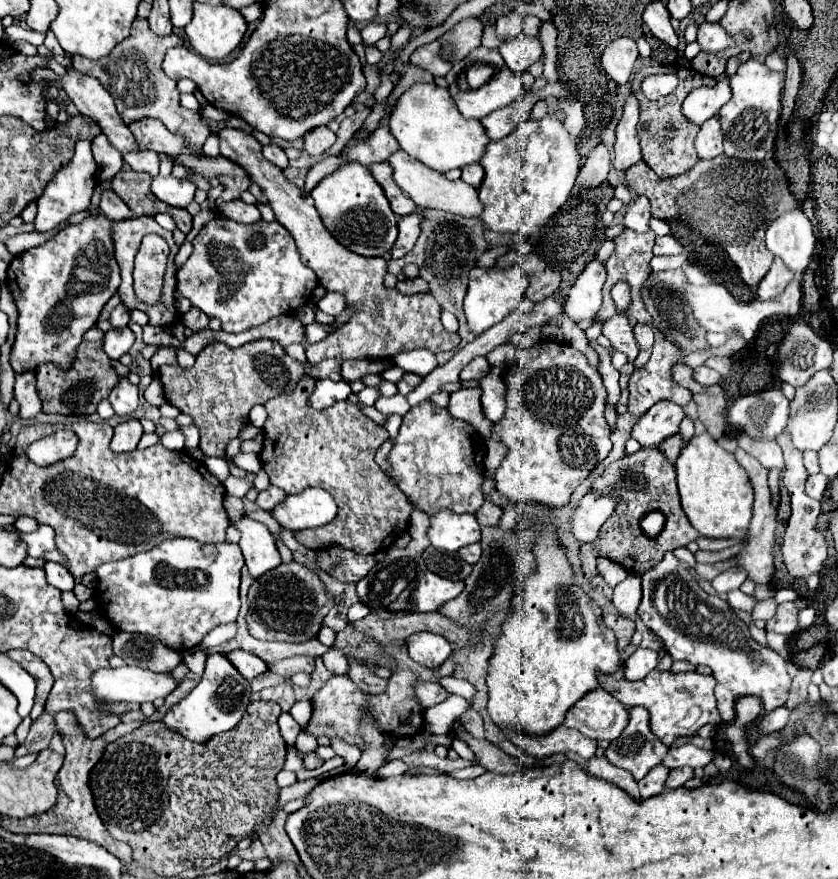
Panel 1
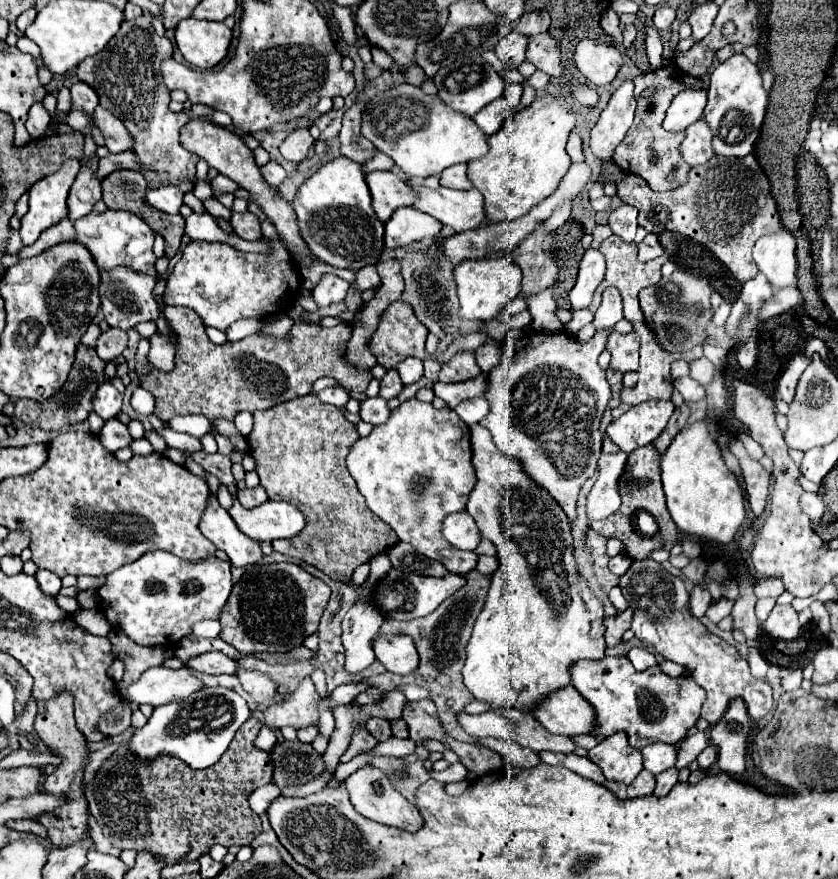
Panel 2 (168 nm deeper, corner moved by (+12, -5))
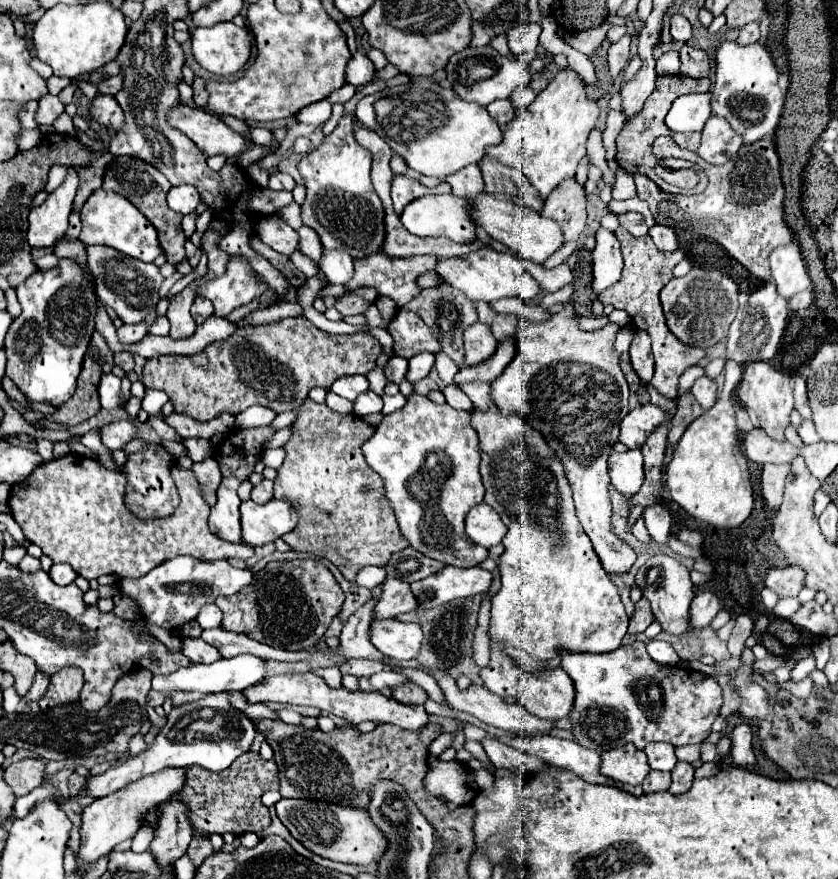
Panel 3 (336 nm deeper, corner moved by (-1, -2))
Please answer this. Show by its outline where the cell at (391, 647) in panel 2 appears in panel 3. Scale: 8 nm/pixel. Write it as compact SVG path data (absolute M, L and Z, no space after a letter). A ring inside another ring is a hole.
M398 619L374 621L370 631L372 645L386 657L408 661L416 659L422 649L422 627L418 623L402 623Z

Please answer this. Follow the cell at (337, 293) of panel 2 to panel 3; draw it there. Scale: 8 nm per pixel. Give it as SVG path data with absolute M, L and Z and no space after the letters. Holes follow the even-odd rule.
M324 251L320 269L330 285L346 285L354 277L354 259L344 251Z

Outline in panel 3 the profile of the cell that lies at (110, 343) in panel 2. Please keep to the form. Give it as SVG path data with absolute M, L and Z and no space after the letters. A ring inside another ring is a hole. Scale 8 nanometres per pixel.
M144 323L122 325L122 327L118 329L118 339L120 339L120 343L124 343L124 345L138 343L144 335L146 335L146 325L144 325Z

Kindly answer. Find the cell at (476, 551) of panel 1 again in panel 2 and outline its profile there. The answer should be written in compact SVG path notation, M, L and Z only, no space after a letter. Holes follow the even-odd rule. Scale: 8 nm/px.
M417 398L401 402L385 424L373 428L365 438L359 438L347 454L347 470L355 478L359 492L363 494L367 508L389 524L401 542L411 544L419 554L441 562L453 574L467 574L477 564L475 552L453 548L441 534L445 516L465 510L469 494L475 486L475 468L471 464L469 426L461 422L453 410L437 410L433 404L419 402Z

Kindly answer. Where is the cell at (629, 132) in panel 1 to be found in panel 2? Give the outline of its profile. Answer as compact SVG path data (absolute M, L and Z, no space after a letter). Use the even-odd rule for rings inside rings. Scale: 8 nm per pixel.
M625 80L609 98L597 126L591 130L591 152L601 160L611 160L613 150L625 138L635 112L633 80Z

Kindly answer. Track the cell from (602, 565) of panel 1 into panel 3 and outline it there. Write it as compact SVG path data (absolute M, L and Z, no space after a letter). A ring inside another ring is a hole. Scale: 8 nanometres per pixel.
M640 449L612 453L608 459L608 473L610 473L612 485L616 487L616 491L620 495L624 495L624 497L636 495L644 481Z

